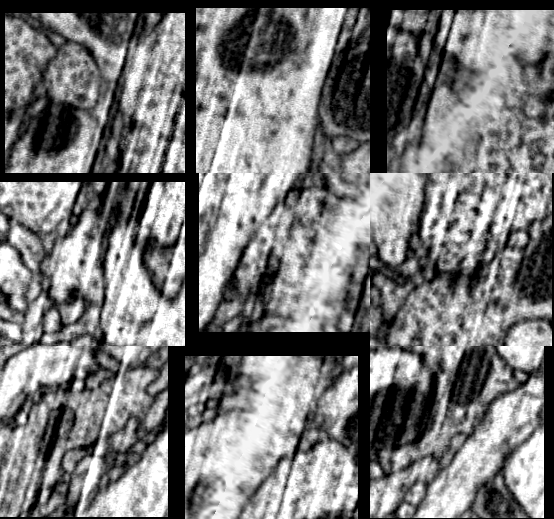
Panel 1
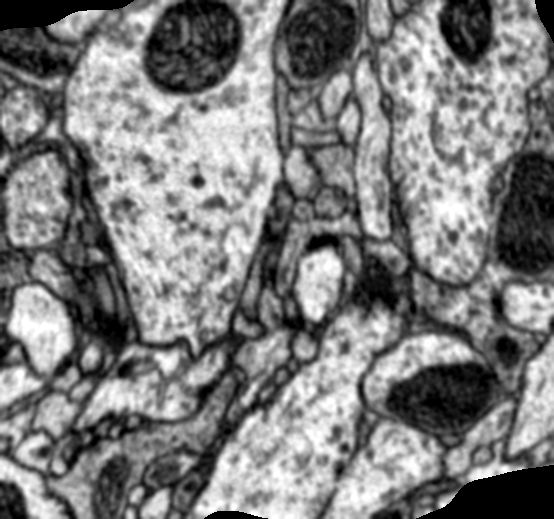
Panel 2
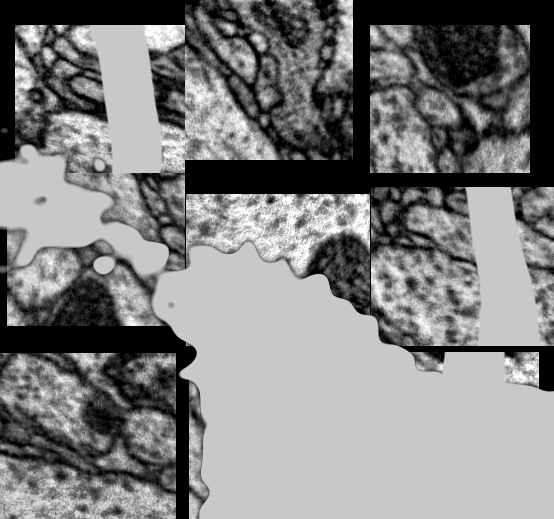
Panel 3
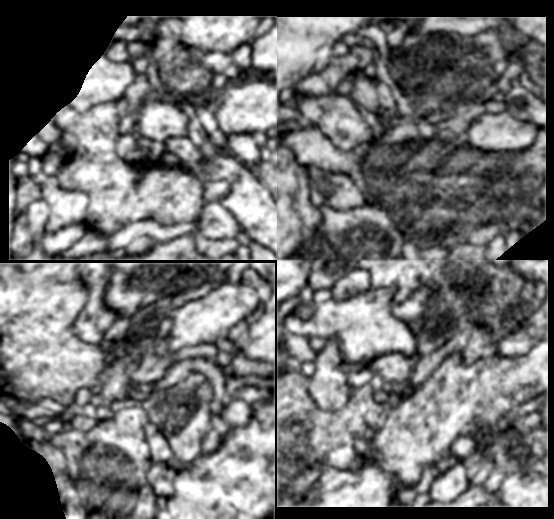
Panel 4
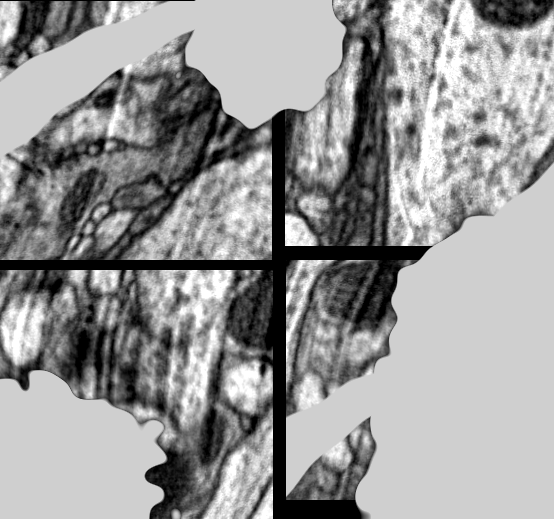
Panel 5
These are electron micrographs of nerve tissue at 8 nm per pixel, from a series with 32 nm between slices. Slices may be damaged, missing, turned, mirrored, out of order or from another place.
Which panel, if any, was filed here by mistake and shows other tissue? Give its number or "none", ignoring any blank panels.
4

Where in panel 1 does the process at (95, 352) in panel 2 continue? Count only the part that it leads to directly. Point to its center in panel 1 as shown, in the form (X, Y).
(52, 319)

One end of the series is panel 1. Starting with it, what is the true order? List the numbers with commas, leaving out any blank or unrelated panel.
1, 3, 5, 2

